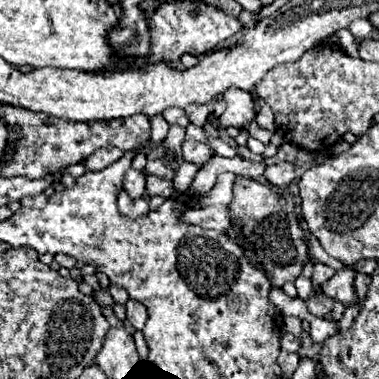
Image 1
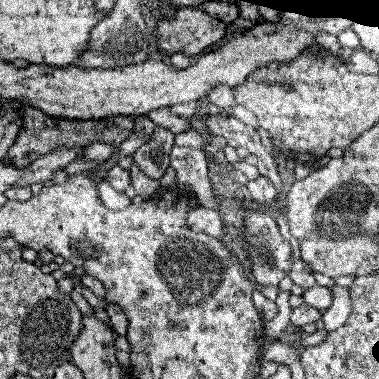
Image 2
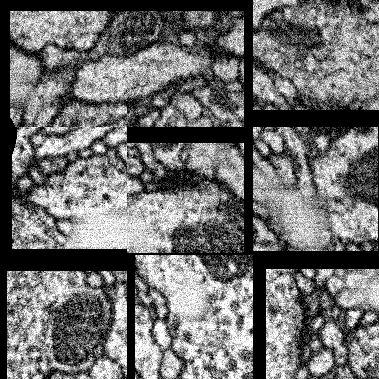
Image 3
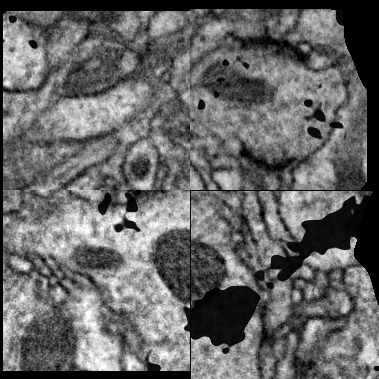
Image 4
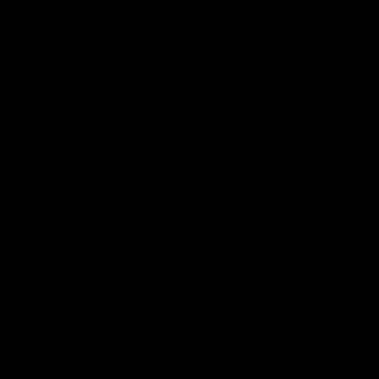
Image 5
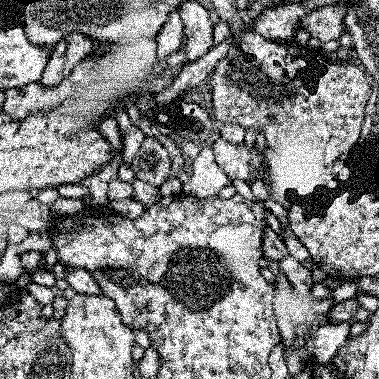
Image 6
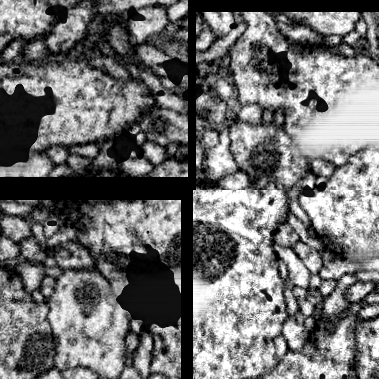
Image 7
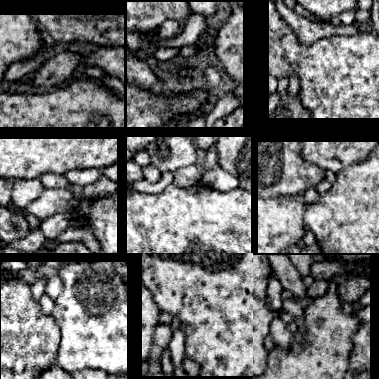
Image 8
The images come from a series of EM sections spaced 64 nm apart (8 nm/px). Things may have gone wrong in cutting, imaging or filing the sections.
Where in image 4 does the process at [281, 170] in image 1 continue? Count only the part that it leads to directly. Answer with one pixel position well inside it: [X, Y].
[251, 211]

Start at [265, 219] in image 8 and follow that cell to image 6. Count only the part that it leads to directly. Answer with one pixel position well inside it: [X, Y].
[188, 272]

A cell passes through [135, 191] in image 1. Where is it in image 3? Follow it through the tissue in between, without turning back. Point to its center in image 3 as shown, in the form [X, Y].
[133, 166]

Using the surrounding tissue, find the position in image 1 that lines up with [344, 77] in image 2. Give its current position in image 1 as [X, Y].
[353, 66]

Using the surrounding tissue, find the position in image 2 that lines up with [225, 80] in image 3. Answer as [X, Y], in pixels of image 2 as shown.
[215, 99]

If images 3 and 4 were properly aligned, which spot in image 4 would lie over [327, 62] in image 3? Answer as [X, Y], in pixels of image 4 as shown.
[271, 112]

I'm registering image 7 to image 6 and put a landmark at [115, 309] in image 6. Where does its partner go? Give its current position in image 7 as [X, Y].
[108, 291]

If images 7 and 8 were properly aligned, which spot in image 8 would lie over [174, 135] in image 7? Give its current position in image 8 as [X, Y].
[173, 158]

